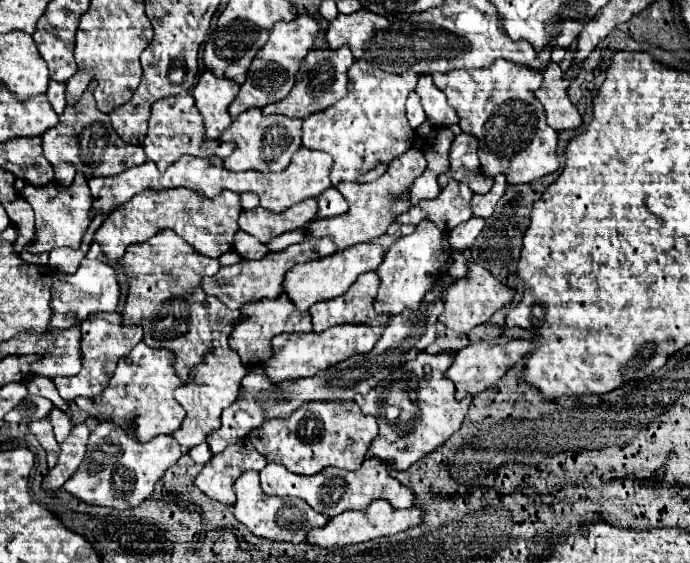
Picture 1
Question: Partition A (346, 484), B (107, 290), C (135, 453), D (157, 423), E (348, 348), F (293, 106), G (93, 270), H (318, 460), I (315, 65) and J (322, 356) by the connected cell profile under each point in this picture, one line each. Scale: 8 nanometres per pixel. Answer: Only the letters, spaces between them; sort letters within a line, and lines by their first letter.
A
B G
C
D
E J
F I
H

